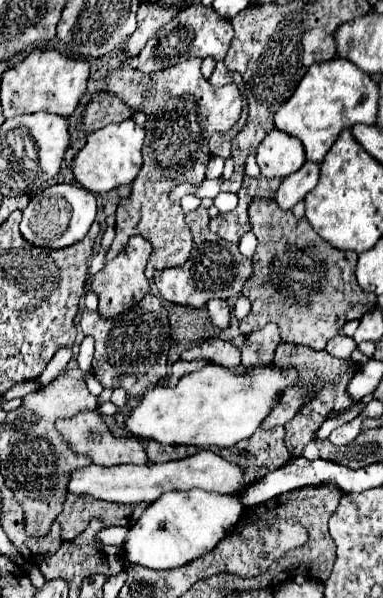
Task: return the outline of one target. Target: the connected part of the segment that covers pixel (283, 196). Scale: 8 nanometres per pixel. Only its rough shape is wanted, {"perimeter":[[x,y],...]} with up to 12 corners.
{"perimeter":[[307,161],[283,179],[275,193],[281,209],[293,209],[319,179],[319,165]]}

